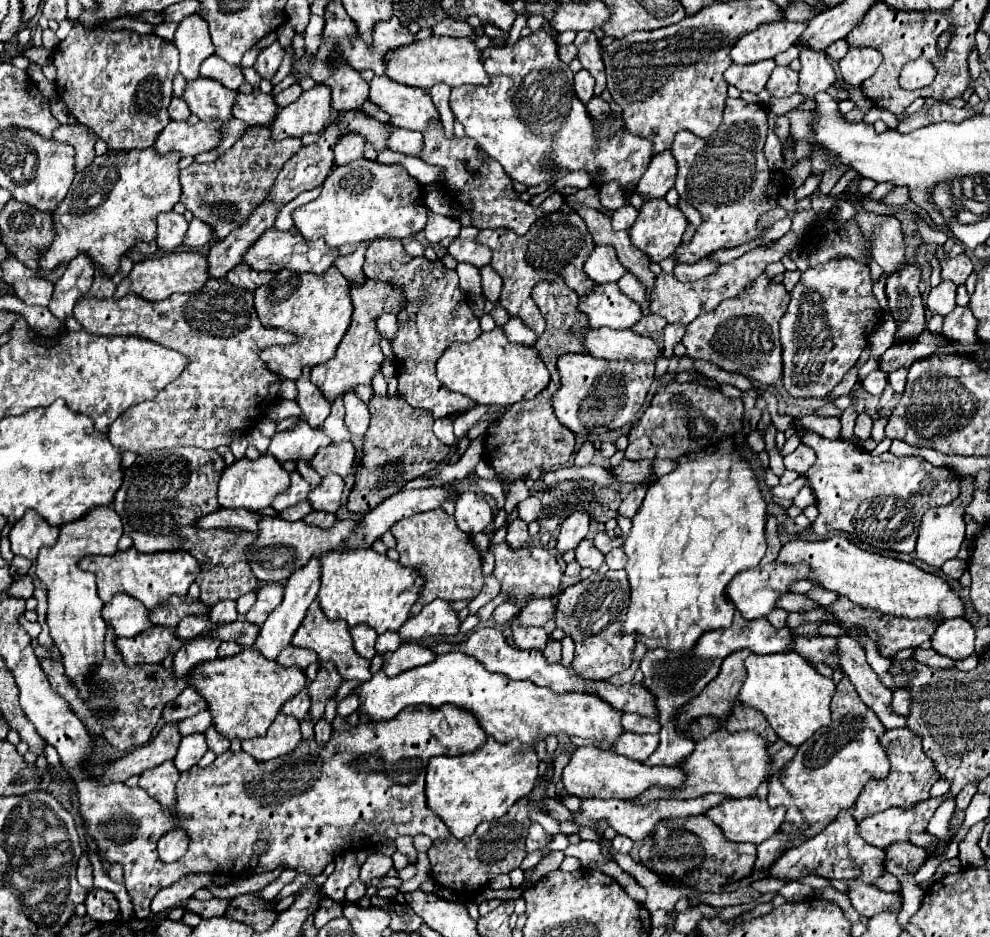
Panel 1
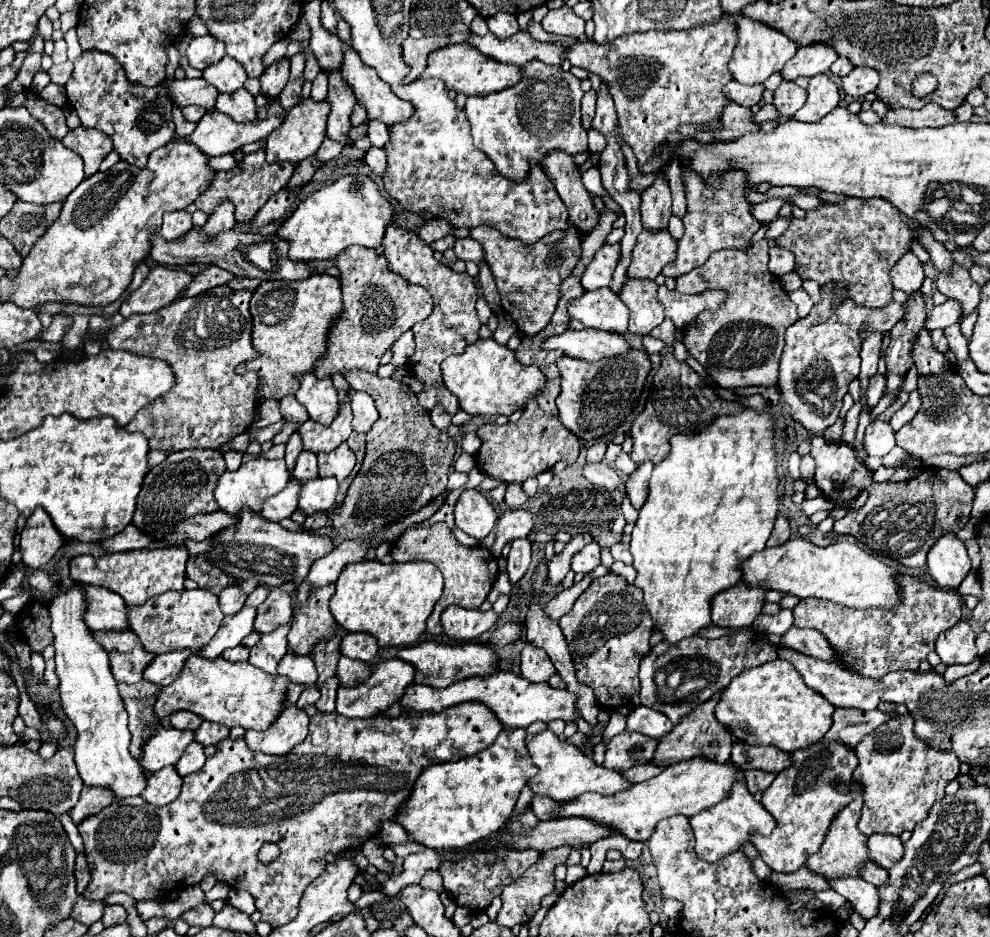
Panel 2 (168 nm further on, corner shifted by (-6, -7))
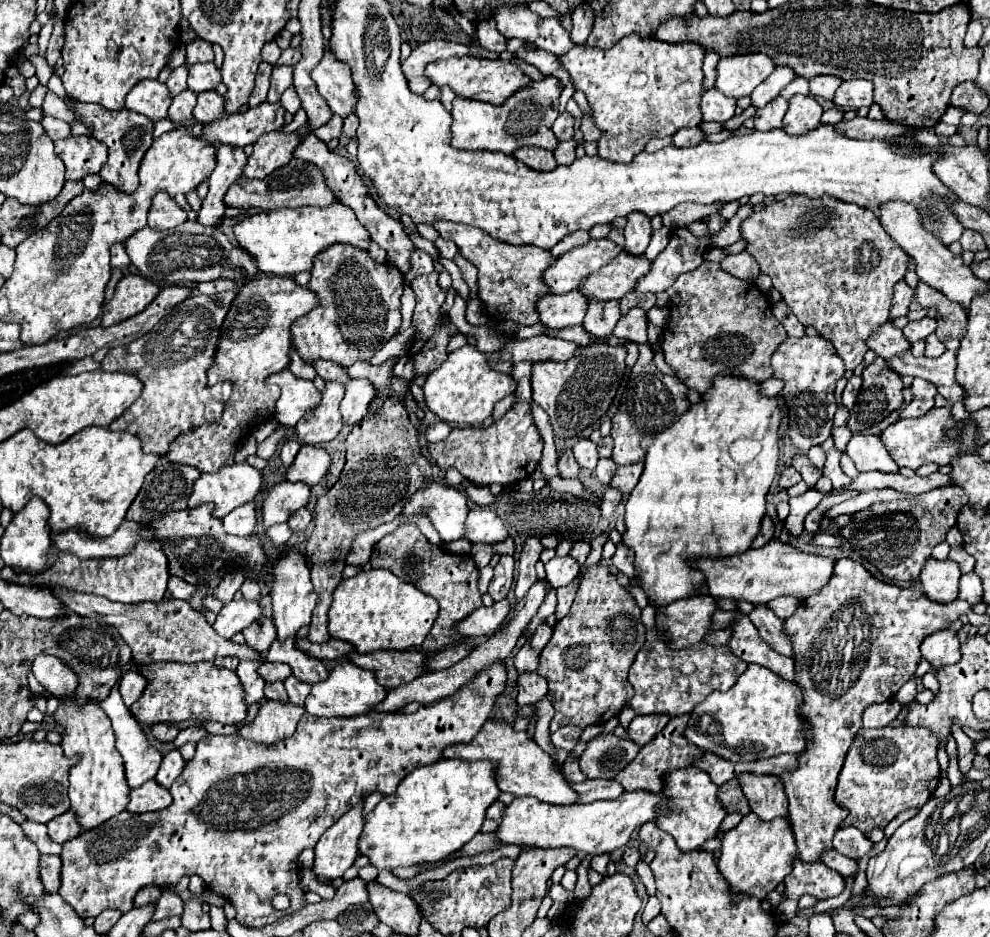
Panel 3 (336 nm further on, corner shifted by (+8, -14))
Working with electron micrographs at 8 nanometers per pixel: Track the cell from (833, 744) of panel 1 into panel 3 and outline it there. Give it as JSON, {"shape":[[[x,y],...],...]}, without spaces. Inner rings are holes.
{"shape":[[[752,812],[742,818],[742,822],[722,836],[718,872],[730,886],[734,902],[740,902],[740,896],[752,896],[764,900],[784,876],[792,870],[792,860],[798,858],[798,848],[788,818],[774,818],[770,822],[758,820]]]}

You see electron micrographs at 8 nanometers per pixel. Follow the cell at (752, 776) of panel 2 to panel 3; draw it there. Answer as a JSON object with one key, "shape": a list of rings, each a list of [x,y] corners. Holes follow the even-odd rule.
{"shape":[[[730,780],[726,784],[722,784],[718,788],[718,800],[722,802],[722,808],[726,812],[738,812],[742,816],[746,816],[746,812],[750,812],[748,808],[748,802],[742,794],[742,788],[740,788],[740,782],[738,780]]]}

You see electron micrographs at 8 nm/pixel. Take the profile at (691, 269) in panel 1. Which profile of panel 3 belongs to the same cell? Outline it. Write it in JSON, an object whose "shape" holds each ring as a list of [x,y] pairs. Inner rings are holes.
{"shape":[[[702,262],[696,270],[678,276],[678,280],[668,288],[670,294],[670,318],[662,328],[662,352],[666,364],[674,370],[674,376],[696,392],[706,392],[710,380],[718,374],[742,374],[754,382],[764,382],[772,378],[770,358],[778,346],[788,338],[784,326],[774,318],[772,304],[756,288],[756,284],[734,278],[732,274],[720,270],[718,262]]]}

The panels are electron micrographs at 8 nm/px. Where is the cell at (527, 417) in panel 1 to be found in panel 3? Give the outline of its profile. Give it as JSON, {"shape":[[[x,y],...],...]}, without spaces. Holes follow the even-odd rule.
{"shape":[[[518,362],[514,364],[514,380],[518,382],[516,388],[516,404],[502,416],[500,420],[492,422],[488,428],[452,428],[452,432],[436,444],[428,444],[430,458],[438,464],[438,468],[448,470],[456,468],[464,478],[478,486],[490,486],[490,484],[502,484],[512,486],[518,484],[534,474],[538,468],[538,460],[542,456],[544,442],[540,440],[540,434],[534,426],[532,412],[530,412],[530,398],[532,398],[532,386],[530,386],[530,370],[532,362]]]}

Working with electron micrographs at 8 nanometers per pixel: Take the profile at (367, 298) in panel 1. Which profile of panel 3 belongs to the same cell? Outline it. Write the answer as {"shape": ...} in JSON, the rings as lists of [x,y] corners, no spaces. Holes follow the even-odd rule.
{"shape":[[[338,244],[316,254],[310,276],[308,288],[318,296],[318,306],[292,326],[292,344],[306,362],[324,358],[348,368],[356,360],[370,360],[400,330],[404,276],[396,266],[376,262],[368,250]]]}

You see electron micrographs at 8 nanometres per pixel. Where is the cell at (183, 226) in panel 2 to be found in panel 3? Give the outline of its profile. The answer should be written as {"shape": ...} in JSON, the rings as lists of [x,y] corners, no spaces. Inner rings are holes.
{"shape":[[[154,194],[148,210],[148,226],[152,230],[170,230],[186,222],[186,212],[170,198],[170,194]]]}

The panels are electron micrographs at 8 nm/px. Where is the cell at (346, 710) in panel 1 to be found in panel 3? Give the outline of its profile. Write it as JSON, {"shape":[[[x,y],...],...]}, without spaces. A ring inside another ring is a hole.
{"shape":[[[344,660],[332,668],[332,672],[324,682],[318,682],[312,686],[312,692],[306,698],[304,706],[306,706],[306,712],[312,716],[326,716],[326,718],[358,716],[358,714],[368,714],[372,706],[376,706],[384,696],[386,696],[386,688],[382,688],[376,682],[376,676],[372,670],[364,670]]]}

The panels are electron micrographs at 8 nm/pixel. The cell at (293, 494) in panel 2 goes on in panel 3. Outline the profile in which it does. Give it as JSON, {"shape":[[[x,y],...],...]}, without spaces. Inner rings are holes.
{"shape":[[[248,502],[244,506],[234,508],[230,514],[226,514],[222,518],[224,530],[232,536],[250,536],[254,526],[256,526],[256,512],[254,512],[254,504]]]}

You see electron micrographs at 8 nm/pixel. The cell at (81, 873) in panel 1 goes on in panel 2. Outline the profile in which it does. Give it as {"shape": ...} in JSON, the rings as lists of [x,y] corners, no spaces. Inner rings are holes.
{"shape":[[[84,855],[76,857],[76,891],[84,893],[88,887],[88,879],[90,879],[90,871],[88,871],[88,863]]]}

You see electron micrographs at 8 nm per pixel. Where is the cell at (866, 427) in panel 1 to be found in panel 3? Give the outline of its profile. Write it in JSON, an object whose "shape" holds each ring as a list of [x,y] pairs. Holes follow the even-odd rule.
{"shape":[[[854,434],[848,442],[846,454],[852,458],[856,468],[860,472],[886,472],[886,474],[896,474],[900,466],[886,454],[886,448],[878,436],[864,436],[864,434]]]}

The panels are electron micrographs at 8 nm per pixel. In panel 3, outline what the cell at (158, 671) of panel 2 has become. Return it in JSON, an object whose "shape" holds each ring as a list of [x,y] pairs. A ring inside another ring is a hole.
{"shape":[[[130,670],[120,678],[120,694],[128,708],[140,698],[144,688],[146,688],[146,678],[138,670]]]}

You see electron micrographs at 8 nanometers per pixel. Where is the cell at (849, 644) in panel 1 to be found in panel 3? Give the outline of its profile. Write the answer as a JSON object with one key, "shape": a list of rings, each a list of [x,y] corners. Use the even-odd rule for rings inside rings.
{"shape":[[[754,604],[754,610],[748,614],[752,624],[758,628],[760,636],[780,654],[784,656],[792,656],[792,644],[790,638],[782,632],[782,620],[768,608],[762,604]]]}

